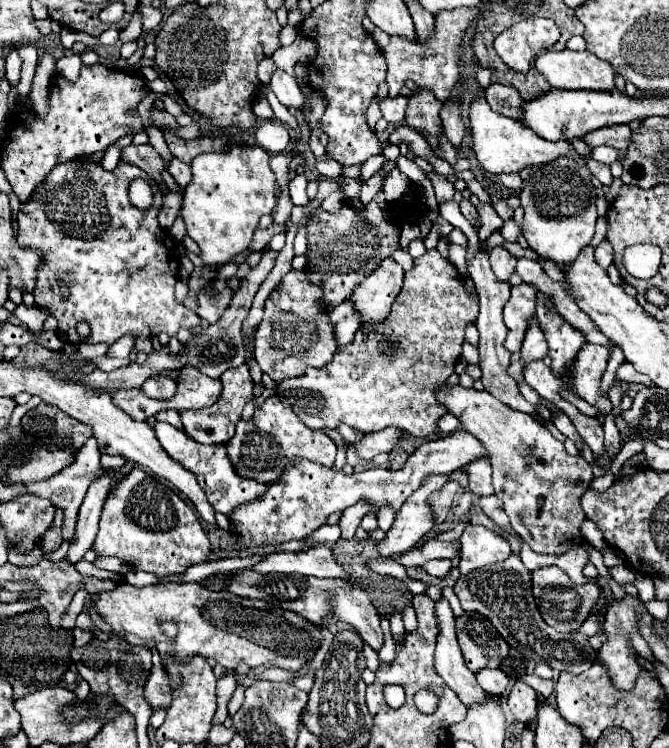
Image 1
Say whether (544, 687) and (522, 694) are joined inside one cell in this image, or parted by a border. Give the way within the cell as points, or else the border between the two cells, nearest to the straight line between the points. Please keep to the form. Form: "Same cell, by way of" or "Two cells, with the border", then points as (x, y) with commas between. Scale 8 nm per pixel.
Two cells, with the border (522, 679), (527, 685), (530, 685), (533, 689), (535, 689), (535, 691), (537, 691), (537, 693), (540, 695), (540, 698), (542, 699)

